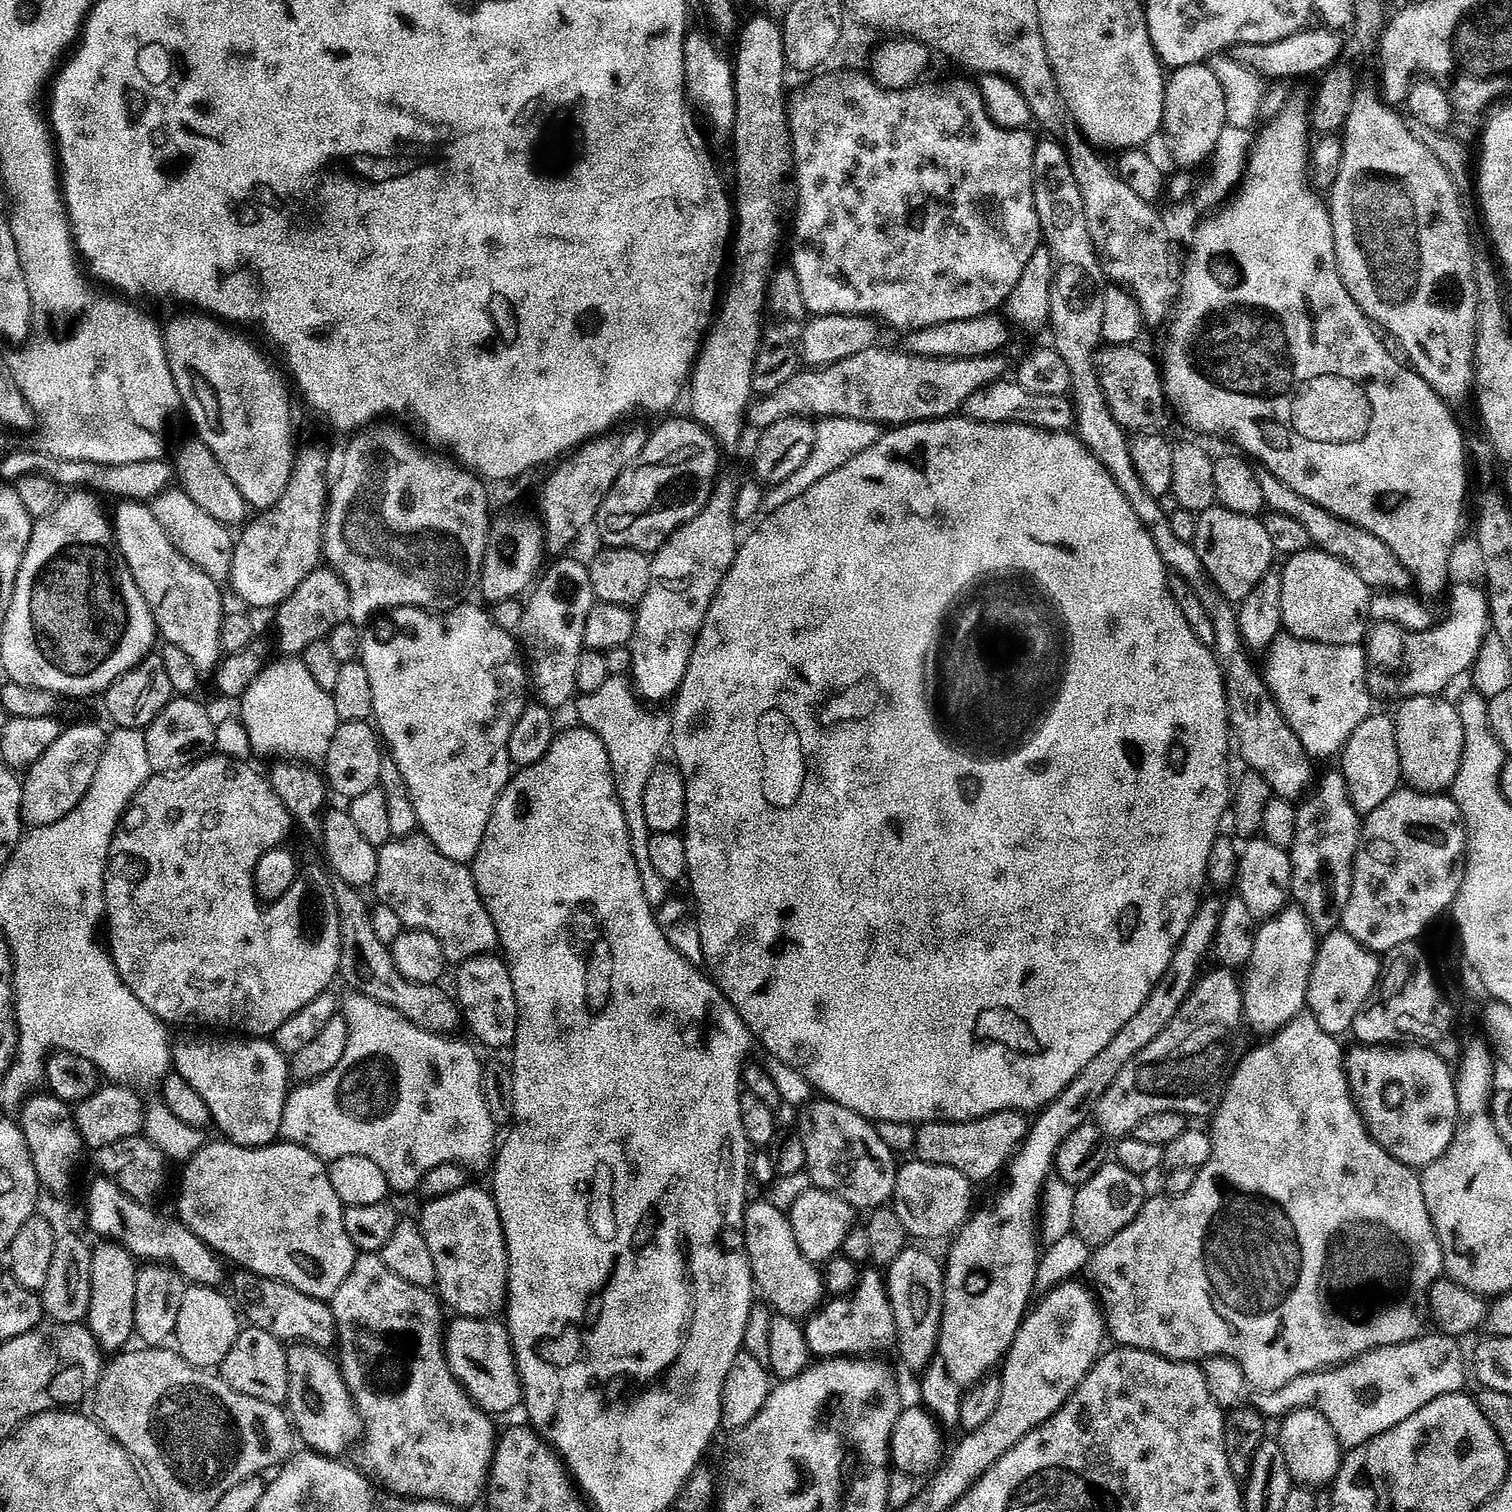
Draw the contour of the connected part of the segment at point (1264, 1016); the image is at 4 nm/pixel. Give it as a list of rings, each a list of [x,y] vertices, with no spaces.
[[[1288,906],[1259,925],[1252,942],[1252,953],[1246,963],[1248,973],[1242,976],[1244,1006],[1256,1015],[1260,1024],[1272,1024],[1279,1016],[1292,1019],[1305,1011],[1308,978],[1316,958],[1317,937],[1312,937],[1313,921],[1299,907]]]

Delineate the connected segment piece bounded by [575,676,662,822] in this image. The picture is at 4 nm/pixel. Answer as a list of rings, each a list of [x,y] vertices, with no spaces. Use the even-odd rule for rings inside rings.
[[[609,676],[602,686],[598,686],[598,690],[583,693],[575,704],[576,712],[580,715],[579,723],[598,734],[602,746],[606,746],[618,802],[625,818],[629,822],[643,822],[646,818],[646,782],[658,763],[652,752],[659,756],[662,752],[655,718],[644,709],[647,707],[638,699],[635,687],[624,676]]]

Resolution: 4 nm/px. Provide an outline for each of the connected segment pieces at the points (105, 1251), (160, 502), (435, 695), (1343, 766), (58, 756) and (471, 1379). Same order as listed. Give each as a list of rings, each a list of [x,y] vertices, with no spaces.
[[[100,1238],[100,1241],[92,1248],[92,1261],[88,1264],[88,1277],[86,1277],[86,1283],[89,1287],[89,1306],[86,1326],[92,1331],[92,1336],[96,1339],[97,1345],[101,1349],[103,1347],[116,1348],[112,1350],[123,1349],[127,1345],[124,1343],[131,1337],[133,1338],[136,1331],[134,1298],[135,1280],[138,1270],[136,1266],[132,1266],[132,1263],[134,1263],[132,1254],[130,1254],[122,1243],[117,1242],[115,1239]]]
[[[167,490],[151,501],[150,507],[158,526],[162,526],[170,542],[194,566],[198,566],[211,580],[224,582],[228,580],[231,566],[234,536],[227,527],[219,524],[206,514],[205,510],[195,505],[195,502],[183,490]]]
[[[464,604],[445,616],[434,613],[415,606],[395,609],[394,616],[398,623],[404,624],[405,636],[396,636],[393,640],[365,639],[362,663],[373,692],[375,727],[383,743],[388,743],[387,751],[409,788],[419,831],[432,840],[442,854],[464,862],[470,856],[464,843],[472,827],[481,823],[480,799],[488,792],[488,775],[492,772],[496,751],[507,749],[510,734],[525,710],[524,695],[530,692],[530,676],[517,641],[515,644],[511,635],[498,628],[491,611],[483,612],[472,604]]]
[[[1373,714],[1366,717],[1348,736],[1342,755],[1344,757],[1341,758],[1338,768],[1348,786],[1348,794],[1357,809],[1370,810],[1401,787],[1396,722],[1391,715]]]
[[[76,724],[72,727],[65,727],[56,742],[34,764],[28,766],[26,770],[28,778],[26,776],[22,782],[24,790],[21,813],[27,821],[28,819],[32,821],[30,823],[33,827],[52,825],[64,818],[66,814],[72,813],[81,804],[82,798],[89,792],[89,788],[93,784],[94,774],[98,770],[98,762],[101,761],[107,744],[107,737],[107,730],[105,731],[96,724]]]
[[[456,1318],[446,1328],[448,1365],[456,1380],[485,1413],[502,1412],[522,1400],[520,1374],[516,1371],[516,1357],[512,1355],[512,1338],[507,1327],[496,1318]]]

